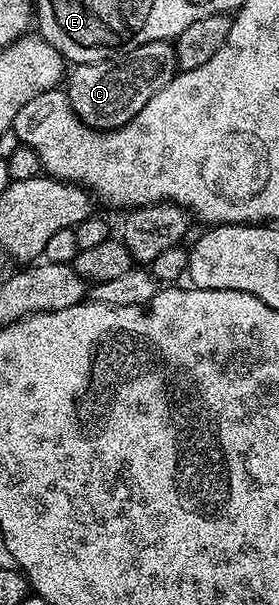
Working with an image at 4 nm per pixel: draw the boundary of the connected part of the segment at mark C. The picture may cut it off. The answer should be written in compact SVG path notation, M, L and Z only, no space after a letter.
M154 41L111 61L74 66L66 74L65 92L73 111L86 125L94 129L120 129L161 91L161 87L174 79L176 72L174 44Z

